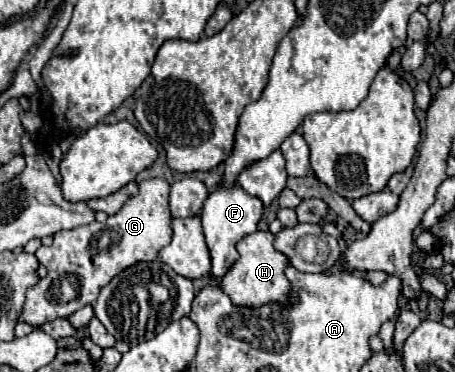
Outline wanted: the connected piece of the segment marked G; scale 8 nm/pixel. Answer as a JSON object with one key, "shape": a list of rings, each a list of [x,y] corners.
{"shape":[[[161,178],[143,180],[139,184],[139,194],[129,198],[117,214],[109,216],[105,226],[91,222],[73,230],[61,230],[53,236],[51,246],[41,246],[35,252],[39,264],[47,268],[47,276],[39,280],[35,288],[29,288],[19,320],[37,328],[57,316],[65,318],[75,310],[93,304],[99,290],[107,286],[113,276],[137,262],[157,260],[159,250],[169,244],[171,234],[169,184]]]}

